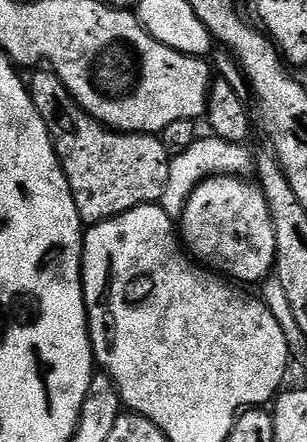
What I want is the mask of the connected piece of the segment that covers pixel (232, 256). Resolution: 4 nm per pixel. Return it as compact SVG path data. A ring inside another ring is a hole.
M242 175L211 176L197 185L181 217L181 240L186 251L202 267L216 274L222 274L240 285L248 286L247 284L255 283L258 285L274 273L277 254L275 223L269 214L263 189L258 183L251 181L250 184Z

